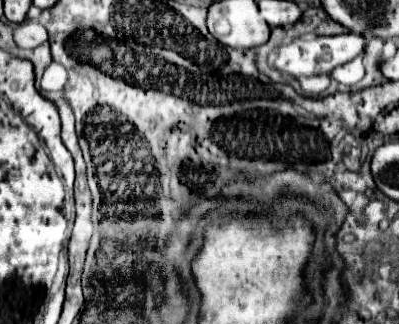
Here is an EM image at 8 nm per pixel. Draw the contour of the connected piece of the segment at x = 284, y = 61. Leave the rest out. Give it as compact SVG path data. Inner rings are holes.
M343 33L343 35L333 35L333 37L313 37L313 39L303 39L297 37L285 45L277 47L277 57L275 57L275 69L281 73L287 73L291 77L303 77L303 75L325 75L331 73L333 67L343 65L351 61L353 57L361 55L365 47L365 39L361 35L353 33Z

